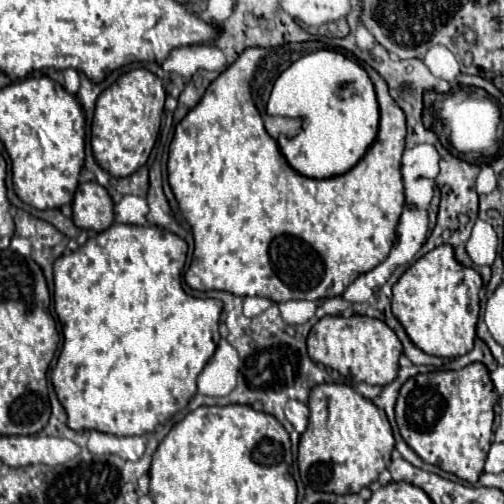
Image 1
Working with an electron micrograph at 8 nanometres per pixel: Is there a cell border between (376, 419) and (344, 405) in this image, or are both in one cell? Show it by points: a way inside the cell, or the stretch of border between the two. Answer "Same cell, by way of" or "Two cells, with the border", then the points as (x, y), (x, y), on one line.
Same cell, by way of (358, 400)

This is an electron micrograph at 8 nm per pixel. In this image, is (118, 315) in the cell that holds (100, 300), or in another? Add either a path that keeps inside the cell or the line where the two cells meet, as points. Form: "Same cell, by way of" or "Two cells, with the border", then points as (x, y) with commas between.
Same cell, by way of (112, 305)

